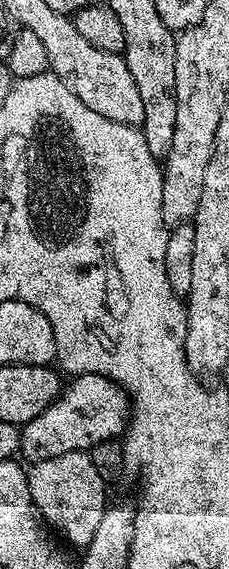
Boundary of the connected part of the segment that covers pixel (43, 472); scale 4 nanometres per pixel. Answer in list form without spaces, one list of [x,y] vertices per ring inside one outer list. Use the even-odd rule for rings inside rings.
[[[82,450],[65,452],[65,456],[53,456],[53,460],[34,463],[27,470],[27,483],[33,504],[48,527],[55,532],[60,530],[78,548],[86,548],[109,505],[108,483],[103,482],[97,468],[93,468],[90,453]]]

